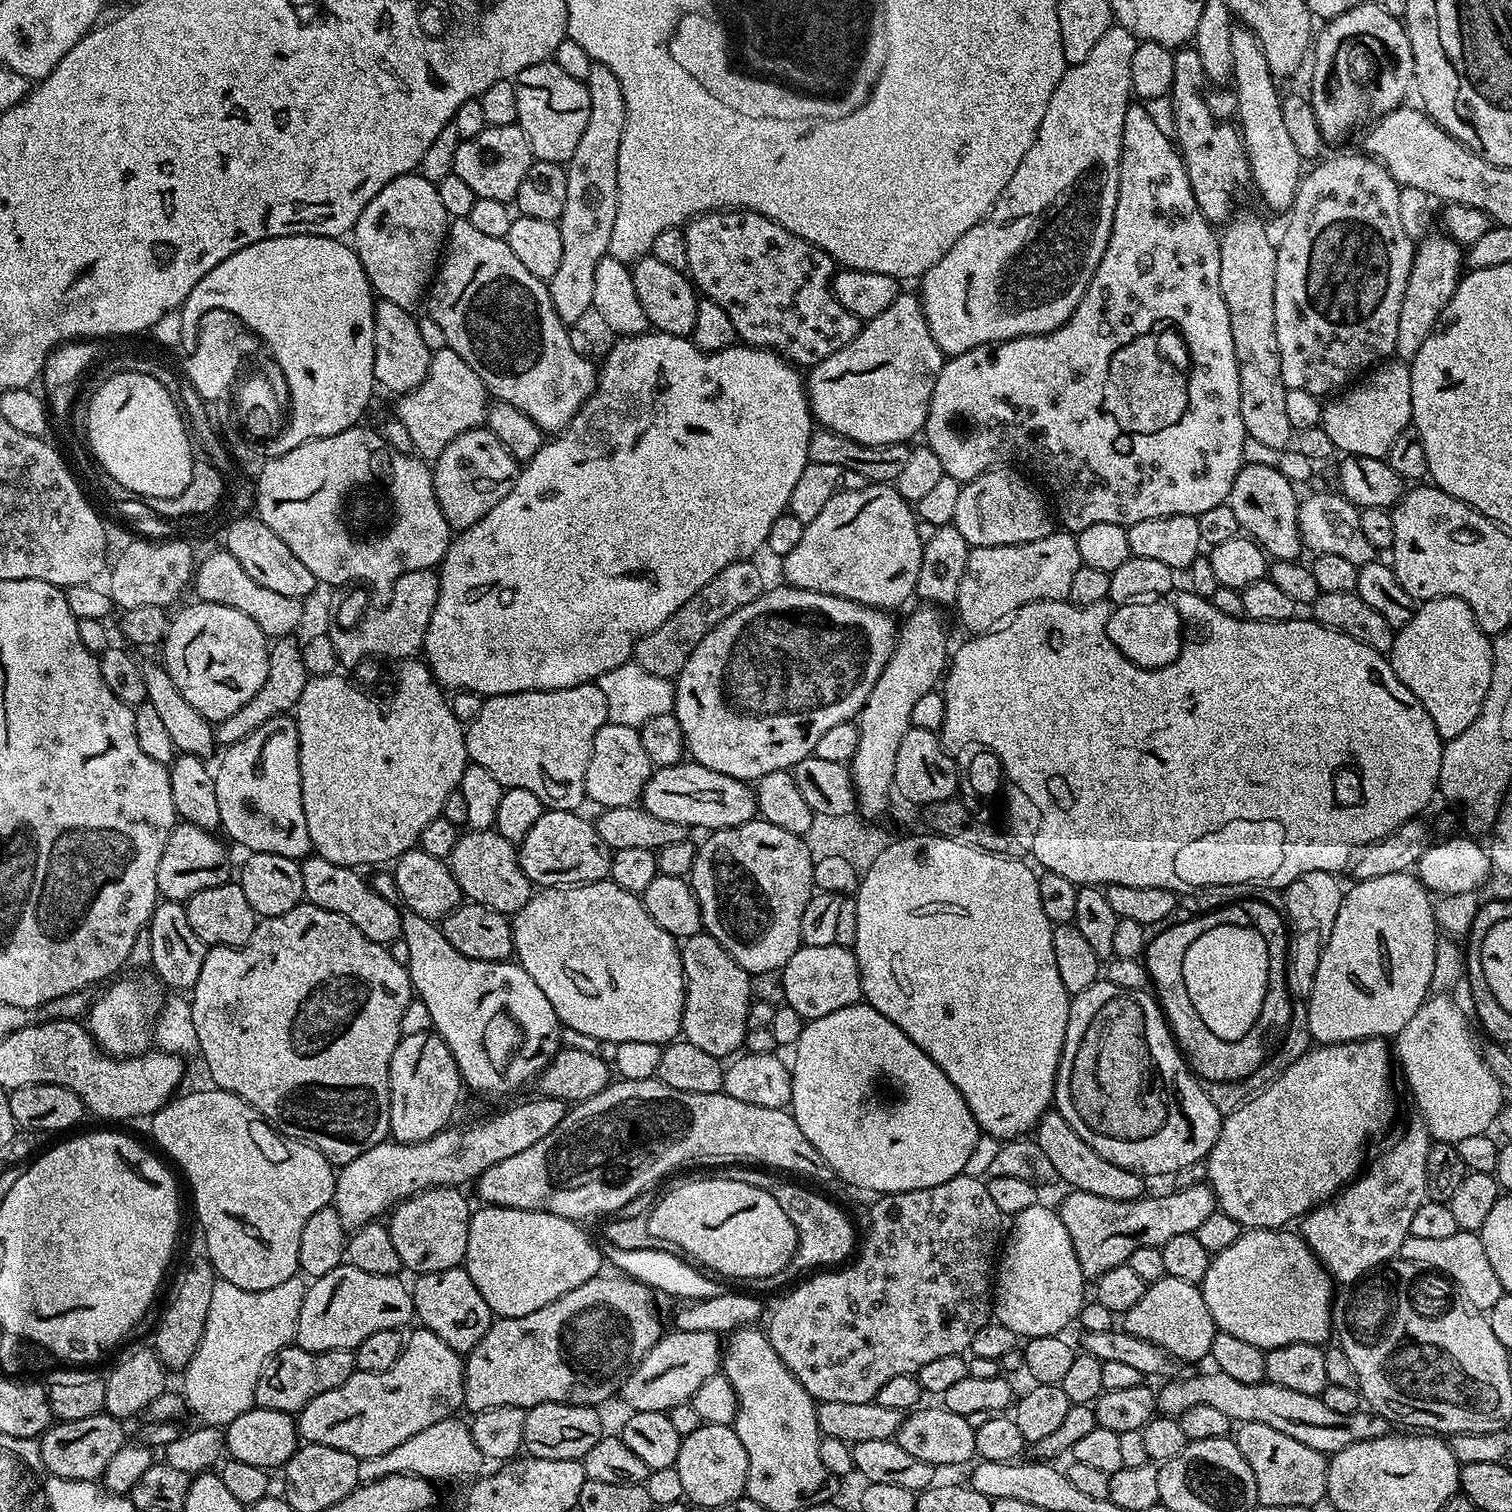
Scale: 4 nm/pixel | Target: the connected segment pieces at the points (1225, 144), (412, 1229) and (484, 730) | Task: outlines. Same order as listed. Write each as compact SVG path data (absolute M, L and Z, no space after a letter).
M1181 47L1174 55L1174 82L1170 93L1175 124L1174 143L1184 159L1186 174L1202 214L1209 224L1220 226L1233 215L1236 191L1251 181L1252 172L1248 168L1241 129L1235 123L1223 124L1216 120L1211 106L1200 93L1203 88L1206 88L1206 81L1195 47Z
M459 1187L455 1188L427 1188L409 1200L401 1200L392 1209L388 1221L388 1229L394 1250L398 1250L398 1258L405 1269L409 1268L412 1274L425 1272L437 1272L438 1270L450 1270L461 1267L464 1263L466 1246L468 1245L468 1222L470 1219L470 1207L468 1200L463 1196Z
M593 682L591 684L579 684L573 688L555 688L554 690L546 690L545 692L515 692L514 694L489 696L483 701L478 716L467 725L464 741L466 742L469 761L478 766L486 766L486 770L490 770L490 774L494 774L494 778L498 778L498 782L504 789L521 788L522 790L530 790L530 794L538 794L538 798L543 802L545 809L558 812L575 812L581 807L579 804L585 803L586 800L584 794L586 766L592 757L594 734L598 734L600 727L606 723L608 723L606 697L602 694L599 683Z

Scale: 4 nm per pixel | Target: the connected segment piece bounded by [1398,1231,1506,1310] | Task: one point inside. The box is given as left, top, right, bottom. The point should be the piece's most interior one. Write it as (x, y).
(1462, 1257)

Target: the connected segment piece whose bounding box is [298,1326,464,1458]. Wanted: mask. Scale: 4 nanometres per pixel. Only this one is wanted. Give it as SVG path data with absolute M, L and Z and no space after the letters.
M417 1327L417 1332L408 1332L404 1341L402 1354L398 1354L398 1362L390 1366L390 1370L381 1372L353 1372L342 1386L334 1386L334 1390L326 1390L326 1394L318 1394L298 1413L298 1436L301 1441L322 1446L334 1446L338 1450L346 1450L358 1457L386 1454L386 1450L394 1450L406 1438L414 1438L426 1426L434 1426L434 1422L442 1422L464 1408L464 1360L461 1353L456 1352L438 1334L429 1328Z

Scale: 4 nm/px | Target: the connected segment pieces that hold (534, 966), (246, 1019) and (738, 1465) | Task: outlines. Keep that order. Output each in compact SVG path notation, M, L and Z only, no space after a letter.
M612 879L599 880L593 884L570 884L555 888L541 887L533 891L532 897L511 917L512 937L514 938L514 960L520 967L538 982L542 994L554 1006L554 1014L560 1019L561 1025L580 1036L589 1036L592 1042L605 1040L621 1044L622 1042L654 1042L661 1046L677 1039L684 1027L684 971L682 970L682 958L680 957L680 944L677 937L666 934L654 918L646 910L643 899L637 893L630 890L622 890Z
M301 902L294 910L290 910L281 916L270 916L261 919L257 923L254 934L250 938L250 942L246 942L240 948L208 948L206 958L202 962L202 970L198 973L198 982L190 990L190 1003L192 1006L192 1017L194 1018L194 1030L198 1033L198 1046L200 1047L199 1055L204 1056L204 1064L208 1067L208 1072L212 1075L211 1083L217 1088L221 1088L224 1092L233 1092L249 1104L251 1108L255 1108L281 1136L286 1136L294 1140L301 1141L306 1144L313 1144L327 1160L331 1160L333 1165L343 1166L349 1164L354 1158L358 1158L358 1154L366 1154L366 1150L370 1150L370 1146L378 1146L383 1140L389 1139L390 1133L390 1090L388 1089L388 1075L390 1074L390 1058L394 1054L394 1050L400 1041L400 1027L402 1026L402 1013L406 1010L406 1006L414 998L412 990L412 979L408 976L407 967L400 960L391 957L389 949L378 942L370 942L370 938L366 938L366 934L362 934L362 930L358 930L358 926L354 926L346 918L342 918L342 914L334 914L330 910L322 910L318 906Z
M701 1423L694 1434L686 1434L680 1441L675 1462L678 1478L682 1481L685 1497L698 1506L722 1506L734 1498L745 1495L748 1459L735 1427Z

